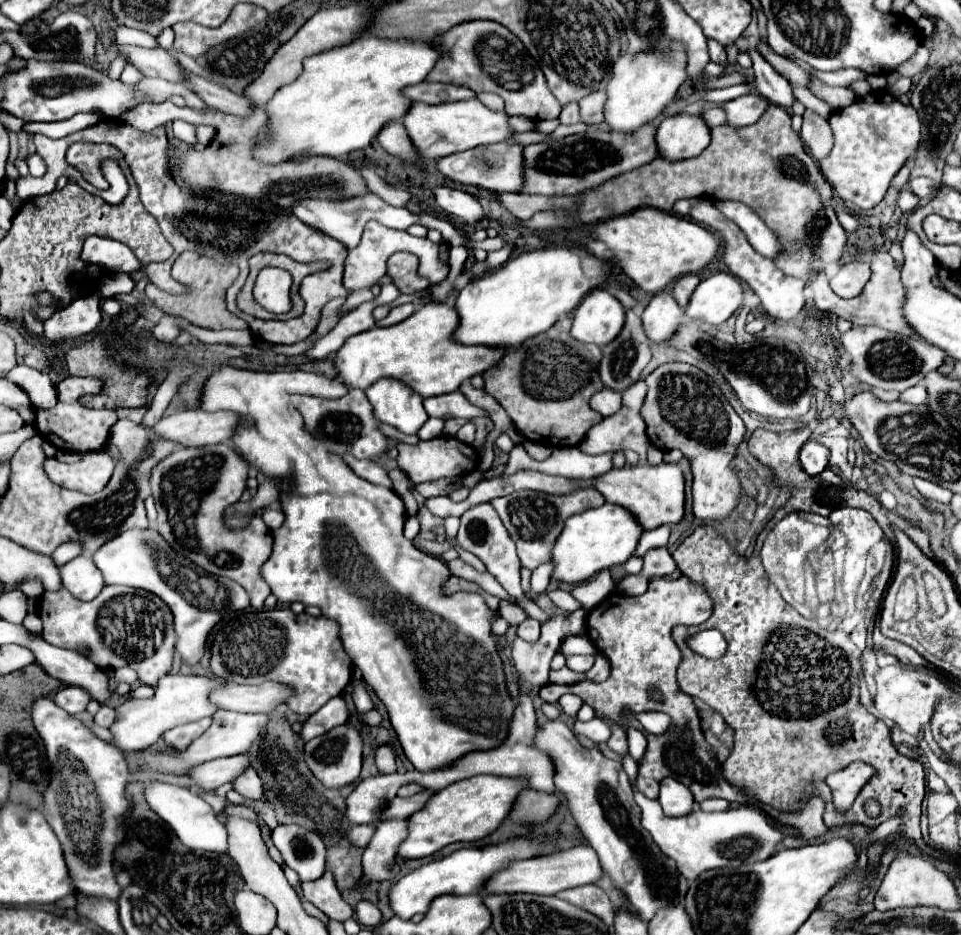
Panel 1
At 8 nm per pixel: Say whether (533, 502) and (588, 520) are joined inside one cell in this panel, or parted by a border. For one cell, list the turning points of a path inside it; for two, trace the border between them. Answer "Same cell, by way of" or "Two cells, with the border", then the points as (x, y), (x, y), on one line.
Two cells, with the border (552, 562), (552, 550), (558, 541), (559, 535), (563, 532), (567, 519), (587, 509), (601, 507), (606, 502)

